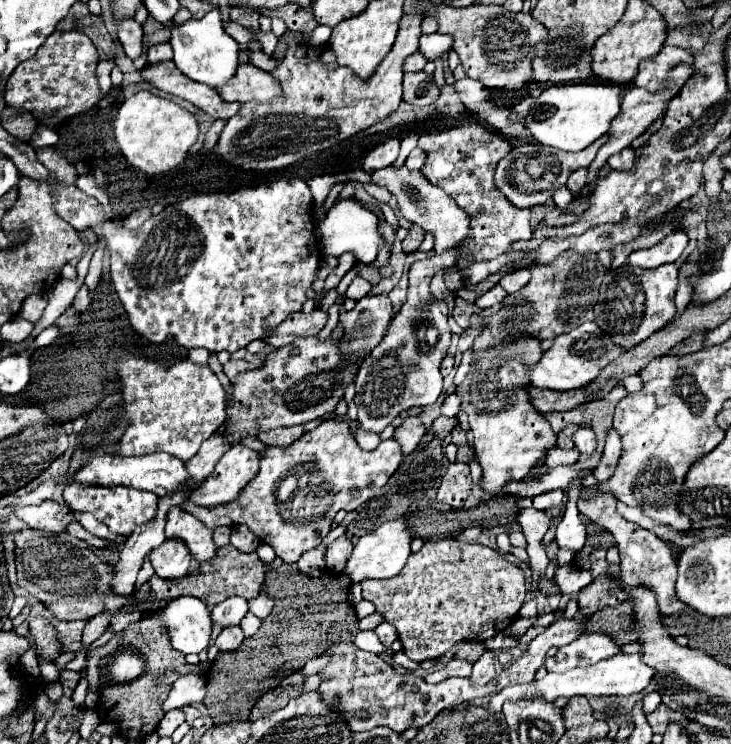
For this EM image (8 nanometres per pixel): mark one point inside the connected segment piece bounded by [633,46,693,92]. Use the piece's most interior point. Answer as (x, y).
(652, 73)

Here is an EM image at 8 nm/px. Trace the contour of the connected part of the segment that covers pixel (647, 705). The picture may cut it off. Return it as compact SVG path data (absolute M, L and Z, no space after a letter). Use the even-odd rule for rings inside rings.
M651 692L651 694L647 694L643 699L643 713L645 716L653 712L660 703L660 694L657 694L657 692Z

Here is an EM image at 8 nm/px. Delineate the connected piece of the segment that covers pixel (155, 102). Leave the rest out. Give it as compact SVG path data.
M149 90L133 94L117 110L115 140L127 162L149 176L167 172L173 166L177 166L187 156L187 150L197 140L197 136L199 126L195 116L191 116L185 108L181 108L173 100L155 96Z

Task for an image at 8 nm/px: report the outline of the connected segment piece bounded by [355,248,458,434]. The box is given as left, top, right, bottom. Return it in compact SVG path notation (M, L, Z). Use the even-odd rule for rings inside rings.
M452 248L443 254L435 254L411 264L407 302L391 320L381 344L361 362L355 376L355 404L359 408L357 420L365 430L379 434L399 412L413 406L429 406L437 402L443 388L439 364L449 350L451 330L447 324L449 308L443 300L433 298L433 294L429 292L429 282L437 274L437 270L456 265L457 257L457 251ZM377 368L383 368L379 384ZM387 368L391 368L389 374L385 372Z

